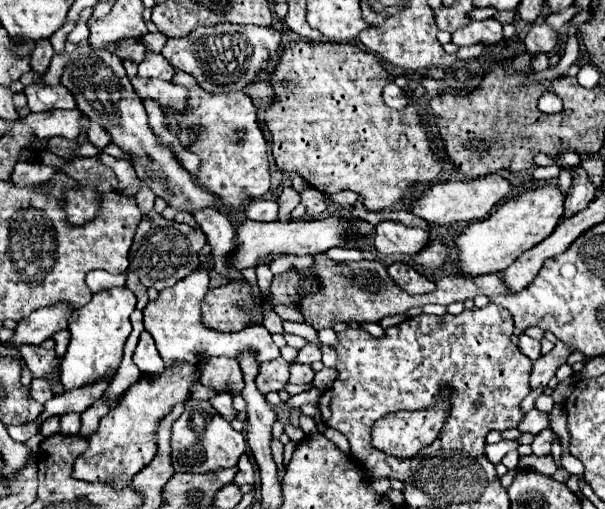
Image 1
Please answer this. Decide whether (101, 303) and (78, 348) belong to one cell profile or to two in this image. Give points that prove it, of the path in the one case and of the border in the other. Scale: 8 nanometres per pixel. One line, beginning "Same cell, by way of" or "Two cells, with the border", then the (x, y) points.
Same cell, by way of (89, 330)

